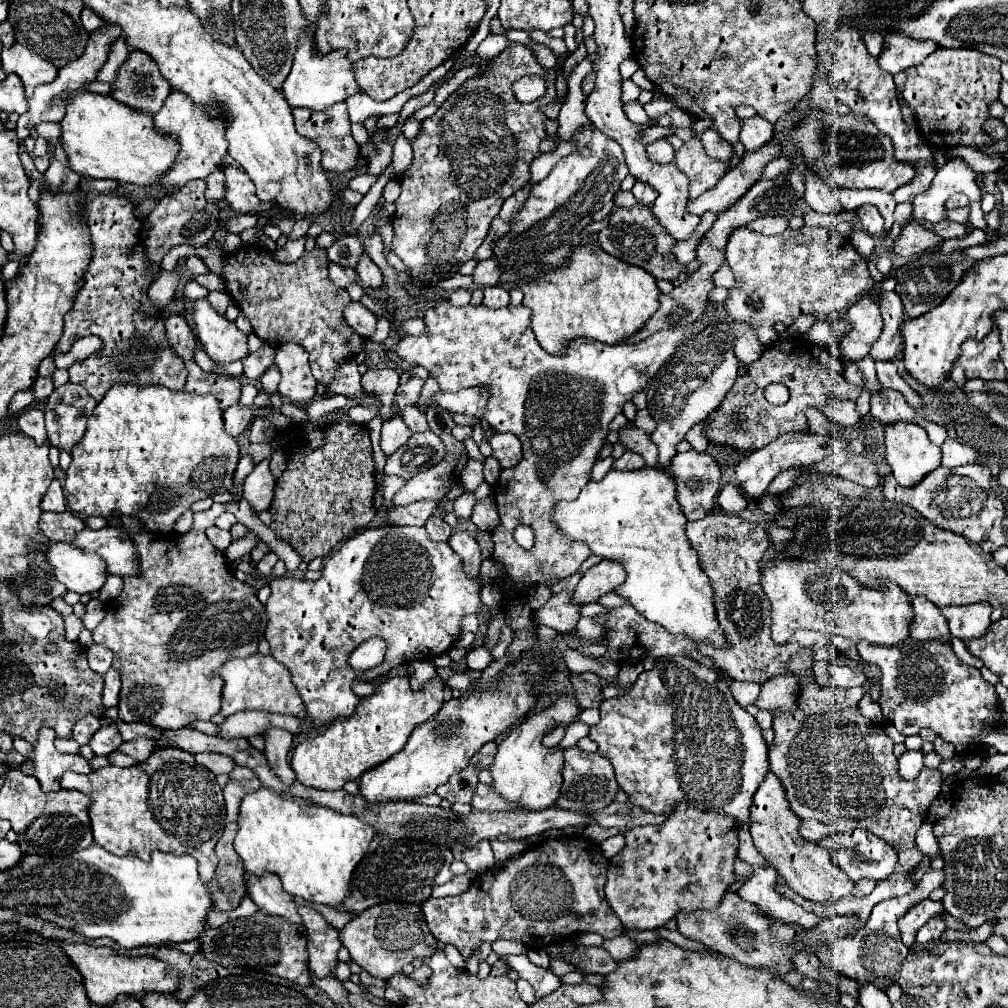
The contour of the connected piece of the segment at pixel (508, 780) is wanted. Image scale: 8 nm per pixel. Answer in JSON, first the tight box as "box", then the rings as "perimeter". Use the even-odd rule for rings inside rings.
{"box":[489,697,579,811],"perimeter":[[[561,697],[555,705],[545,709],[539,715],[527,717],[521,725],[517,725],[497,747],[497,755],[489,767],[493,777],[493,787],[501,799],[507,803],[519,803],[519,811],[543,811],[555,805],[561,791],[561,767],[563,767],[563,751],[561,749],[547,749],[541,745],[541,739],[547,727],[555,727],[559,723],[571,723],[579,713],[579,705],[569,699]]]}

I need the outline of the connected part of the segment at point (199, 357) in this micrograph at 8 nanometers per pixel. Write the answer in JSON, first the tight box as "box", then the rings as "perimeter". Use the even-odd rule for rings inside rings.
{"box":[193,349,215,373],"perimeter":[[[197,349],[193,357],[195,357],[195,363],[197,363],[197,365],[199,365],[199,367],[201,367],[205,373],[211,373],[211,371],[215,371],[215,365],[213,365],[213,361],[211,361],[211,359],[205,355],[205,351],[203,351],[203,349]]]}

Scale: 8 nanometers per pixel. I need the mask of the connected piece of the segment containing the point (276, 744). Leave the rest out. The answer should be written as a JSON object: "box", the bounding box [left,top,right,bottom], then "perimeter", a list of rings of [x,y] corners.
{"box":[263,729,293,785],"perimeter":[[[267,729],[263,733],[265,739],[265,757],[271,765],[271,769],[275,771],[275,775],[279,775],[279,779],[283,779],[283,783],[291,785],[293,783],[293,769],[289,767],[289,749],[293,743],[293,735],[289,731],[283,729]]]}

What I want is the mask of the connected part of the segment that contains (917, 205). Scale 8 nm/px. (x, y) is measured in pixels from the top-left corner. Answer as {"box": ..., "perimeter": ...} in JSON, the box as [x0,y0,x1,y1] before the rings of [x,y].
{"box":[913,157,987,232],"perimeter":[[[951,157],[951,159],[945,163],[945,167],[941,167],[941,169],[937,171],[937,175],[935,175],[931,187],[929,187],[925,193],[921,193],[921,195],[917,195],[917,197],[913,199],[913,217],[915,217],[915,219],[925,219],[925,221],[931,221],[931,223],[945,221],[945,219],[947,219],[947,217],[945,217],[945,215],[947,215],[945,201],[947,201],[951,195],[955,195],[955,193],[965,193],[965,195],[968,195],[972,207],[970,208],[969,221],[975,228],[983,229],[985,232],[987,225],[984,219],[984,213],[981,209],[981,191],[979,191],[979,187],[977,187],[976,173],[973,173],[973,169],[971,169],[961,157]]]}

